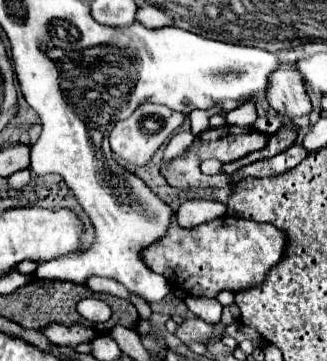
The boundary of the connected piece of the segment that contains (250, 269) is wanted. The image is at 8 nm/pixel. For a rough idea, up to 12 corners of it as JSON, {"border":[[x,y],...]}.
{"border":[[225,215],[145,247],[171,289],[217,297],[259,287],[287,235]]}

